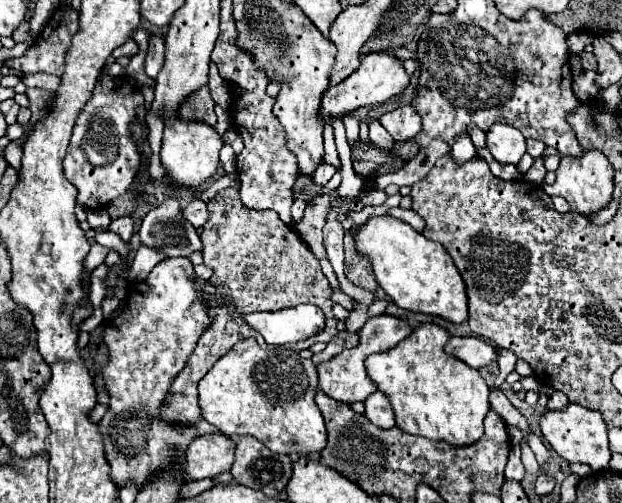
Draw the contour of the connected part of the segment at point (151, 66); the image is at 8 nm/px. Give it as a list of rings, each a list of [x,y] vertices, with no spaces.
[[[154,36],[150,40],[150,50],[146,56],[146,74],[154,80],[162,70],[162,66],[164,66],[164,38]]]

